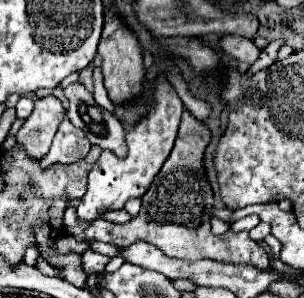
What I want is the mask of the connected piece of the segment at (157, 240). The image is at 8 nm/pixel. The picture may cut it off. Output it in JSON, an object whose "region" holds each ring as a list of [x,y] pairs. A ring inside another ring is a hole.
{"region":[[[189,110],[183,112],[183,120],[179,126],[179,136],[175,140],[175,146],[165,160],[159,176],[151,182],[151,188],[143,196],[141,212],[131,218],[127,224],[113,224],[103,218],[97,218],[93,222],[81,220],[77,216],[75,208],[67,208],[65,224],[67,232],[75,236],[75,240],[99,240],[113,244],[117,248],[129,248],[135,242],[149,242],[157,246],[163,254],[171,258],[181,260],[221,260],[221,262],[251,262],[259,268],[269,266],[269,254],[267,250],[249,238],[249,232],[225,232],[223,236],[213,236],[211,232],[211,216],[213,216],[213,190],[207,180],[207,172],[203,166],[205,148],[211,142],[211,130],[197,120]]]}

